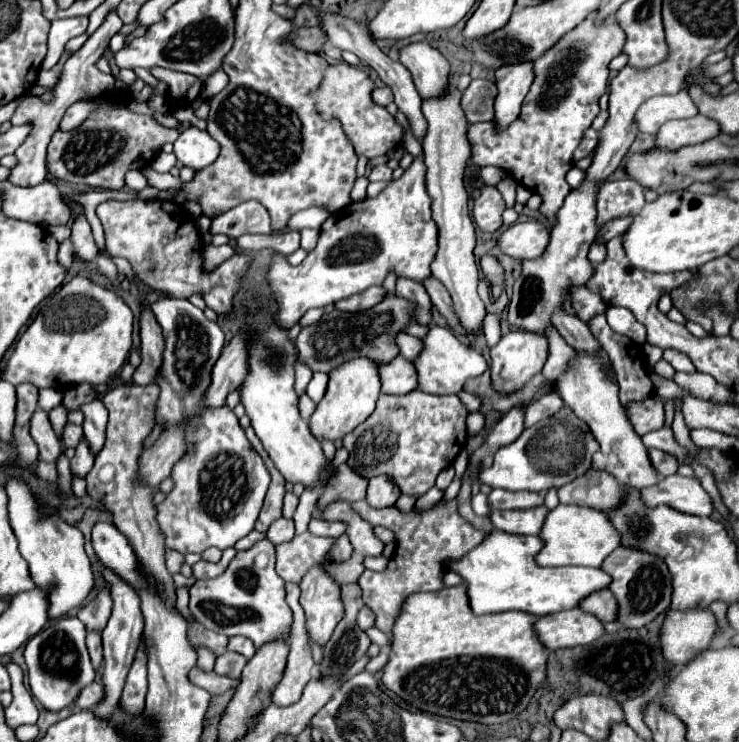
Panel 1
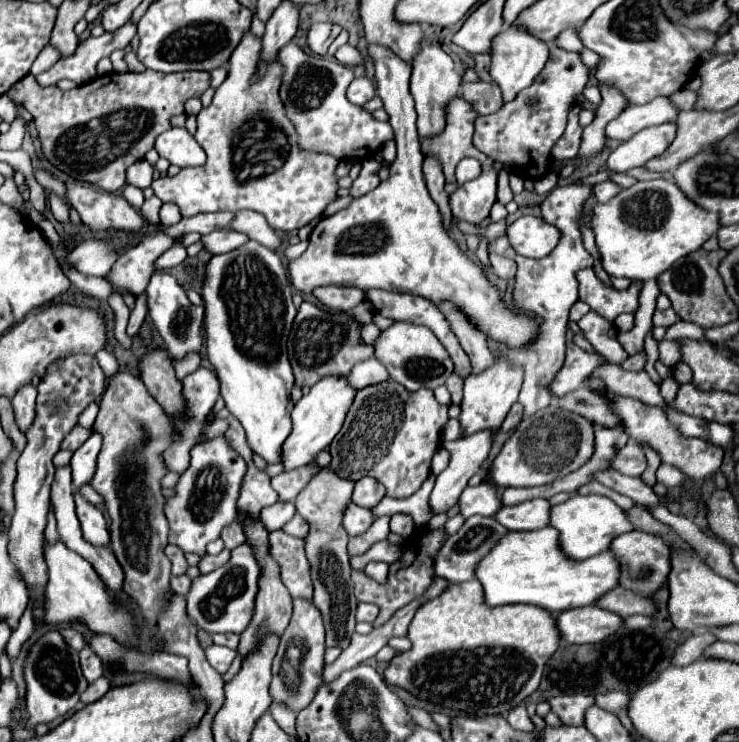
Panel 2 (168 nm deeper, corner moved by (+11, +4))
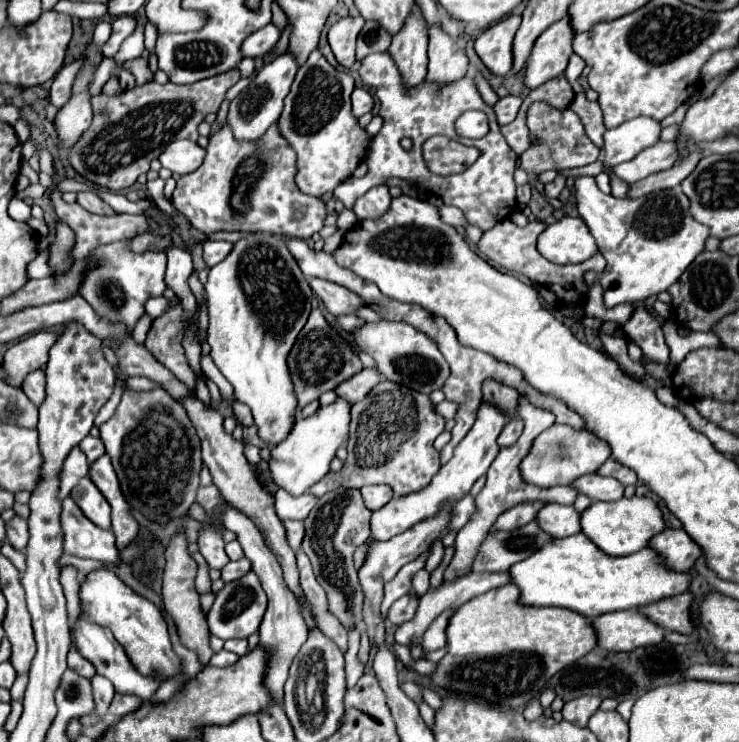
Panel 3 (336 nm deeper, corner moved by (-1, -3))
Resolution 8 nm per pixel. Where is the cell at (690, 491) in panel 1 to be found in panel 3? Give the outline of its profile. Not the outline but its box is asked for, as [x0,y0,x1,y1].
[572,474,624,500]

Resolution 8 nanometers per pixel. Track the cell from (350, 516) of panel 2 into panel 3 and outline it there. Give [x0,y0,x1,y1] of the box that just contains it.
[370,400,508,540]

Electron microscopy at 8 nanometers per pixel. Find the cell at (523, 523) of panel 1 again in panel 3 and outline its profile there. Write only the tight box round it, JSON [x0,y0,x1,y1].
[536,502,580,538]

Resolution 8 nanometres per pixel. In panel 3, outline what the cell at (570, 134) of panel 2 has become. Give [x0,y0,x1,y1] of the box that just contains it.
[518,102,600,176]

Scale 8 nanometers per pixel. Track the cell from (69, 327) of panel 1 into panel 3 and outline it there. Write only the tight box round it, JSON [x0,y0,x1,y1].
[2,330,58,388]

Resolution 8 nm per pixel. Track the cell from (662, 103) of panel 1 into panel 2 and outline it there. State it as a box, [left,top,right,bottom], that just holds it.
[606,97,678,141]

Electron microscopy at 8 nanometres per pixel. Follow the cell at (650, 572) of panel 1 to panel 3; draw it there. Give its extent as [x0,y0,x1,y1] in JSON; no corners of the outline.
[648,528,702,572]

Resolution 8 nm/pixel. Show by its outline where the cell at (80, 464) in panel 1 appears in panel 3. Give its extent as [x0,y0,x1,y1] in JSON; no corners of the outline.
[60,496,120,566]

